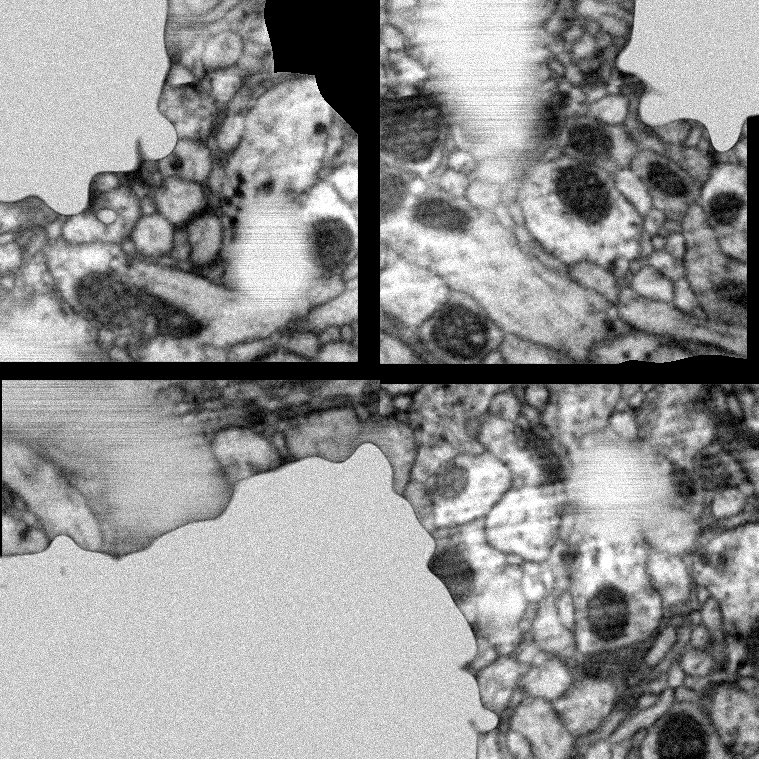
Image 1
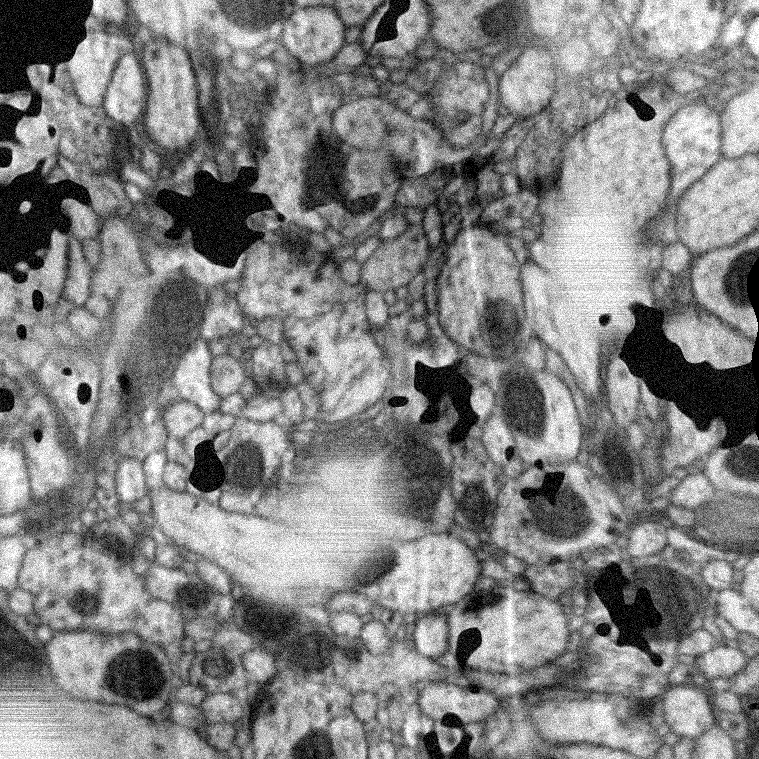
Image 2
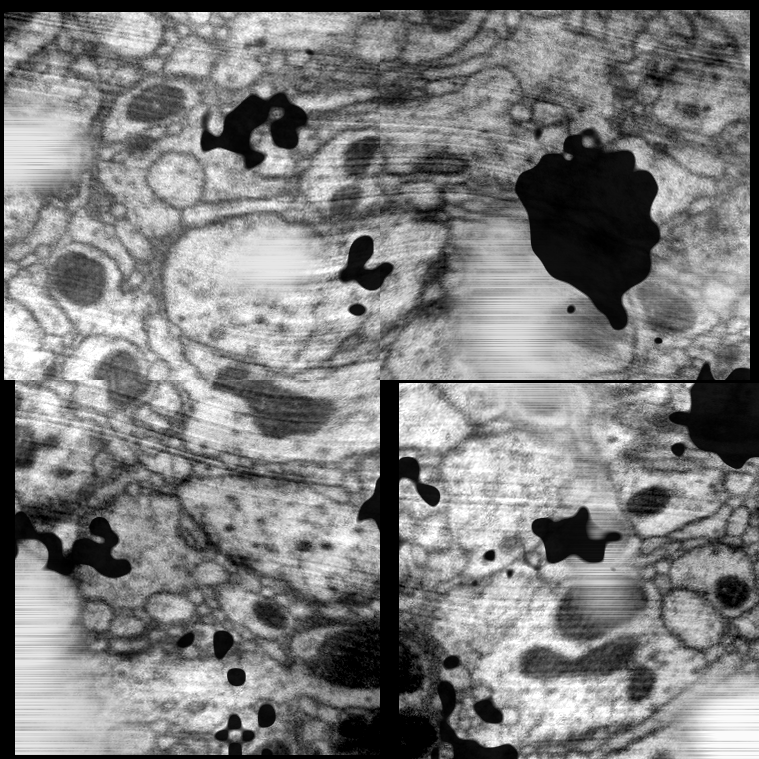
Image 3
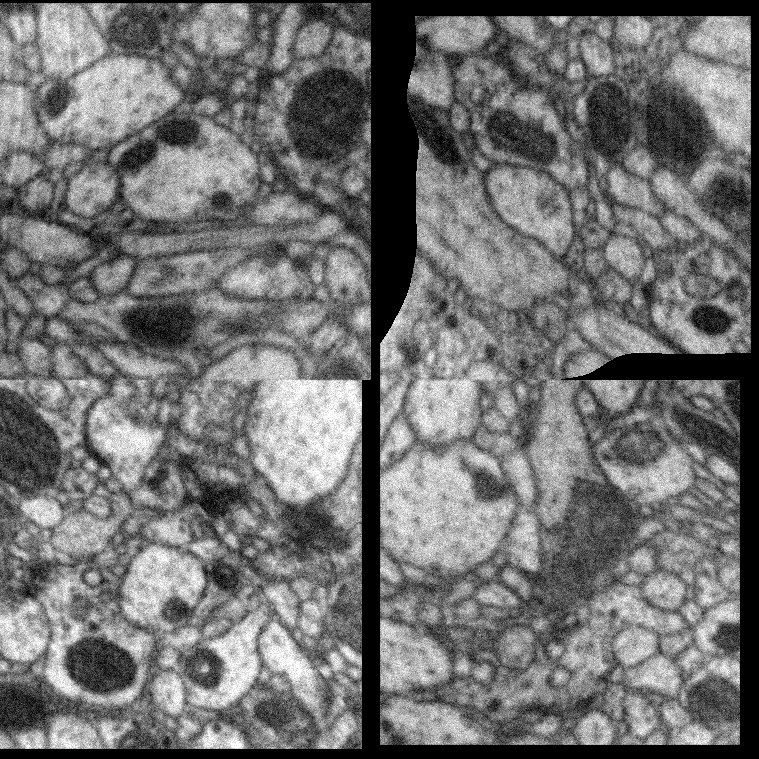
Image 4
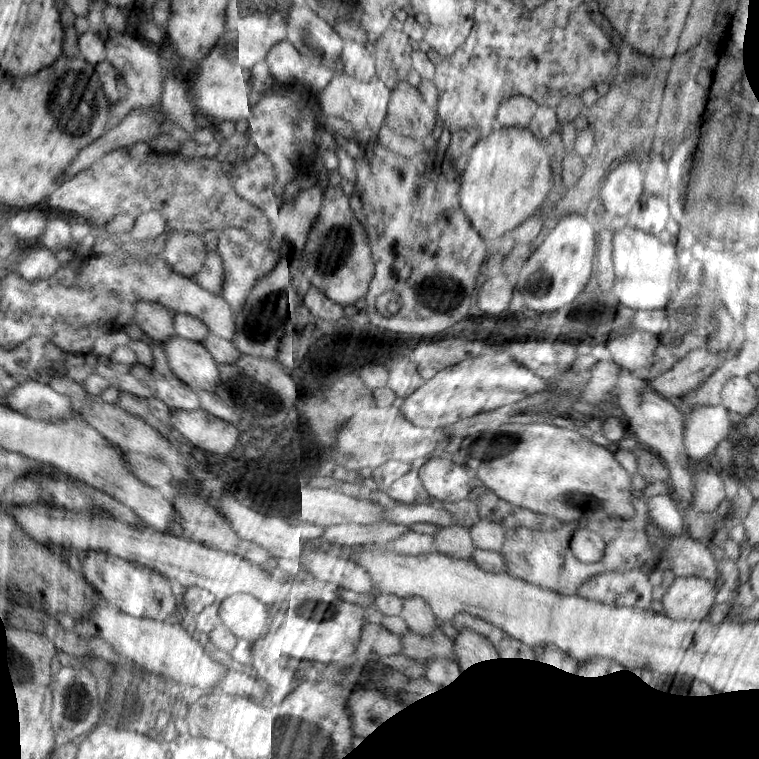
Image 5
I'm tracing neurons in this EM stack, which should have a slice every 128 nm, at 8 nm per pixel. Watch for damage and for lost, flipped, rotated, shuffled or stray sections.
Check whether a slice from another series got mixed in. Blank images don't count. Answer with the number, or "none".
3

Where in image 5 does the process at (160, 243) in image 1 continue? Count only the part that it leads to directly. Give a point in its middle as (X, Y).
(685, 598)

